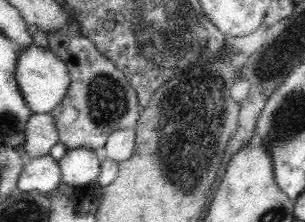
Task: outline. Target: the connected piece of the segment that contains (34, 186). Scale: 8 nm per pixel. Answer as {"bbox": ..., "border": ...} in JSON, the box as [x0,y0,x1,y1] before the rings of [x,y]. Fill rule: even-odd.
{"bbox":[17,156,62,194],"border":[[[50,156],[25,159],[25,164],[17,180],[17,187],[24,192],[36,191],[51,194],[62,183],[62,173],[58,161]]]}

